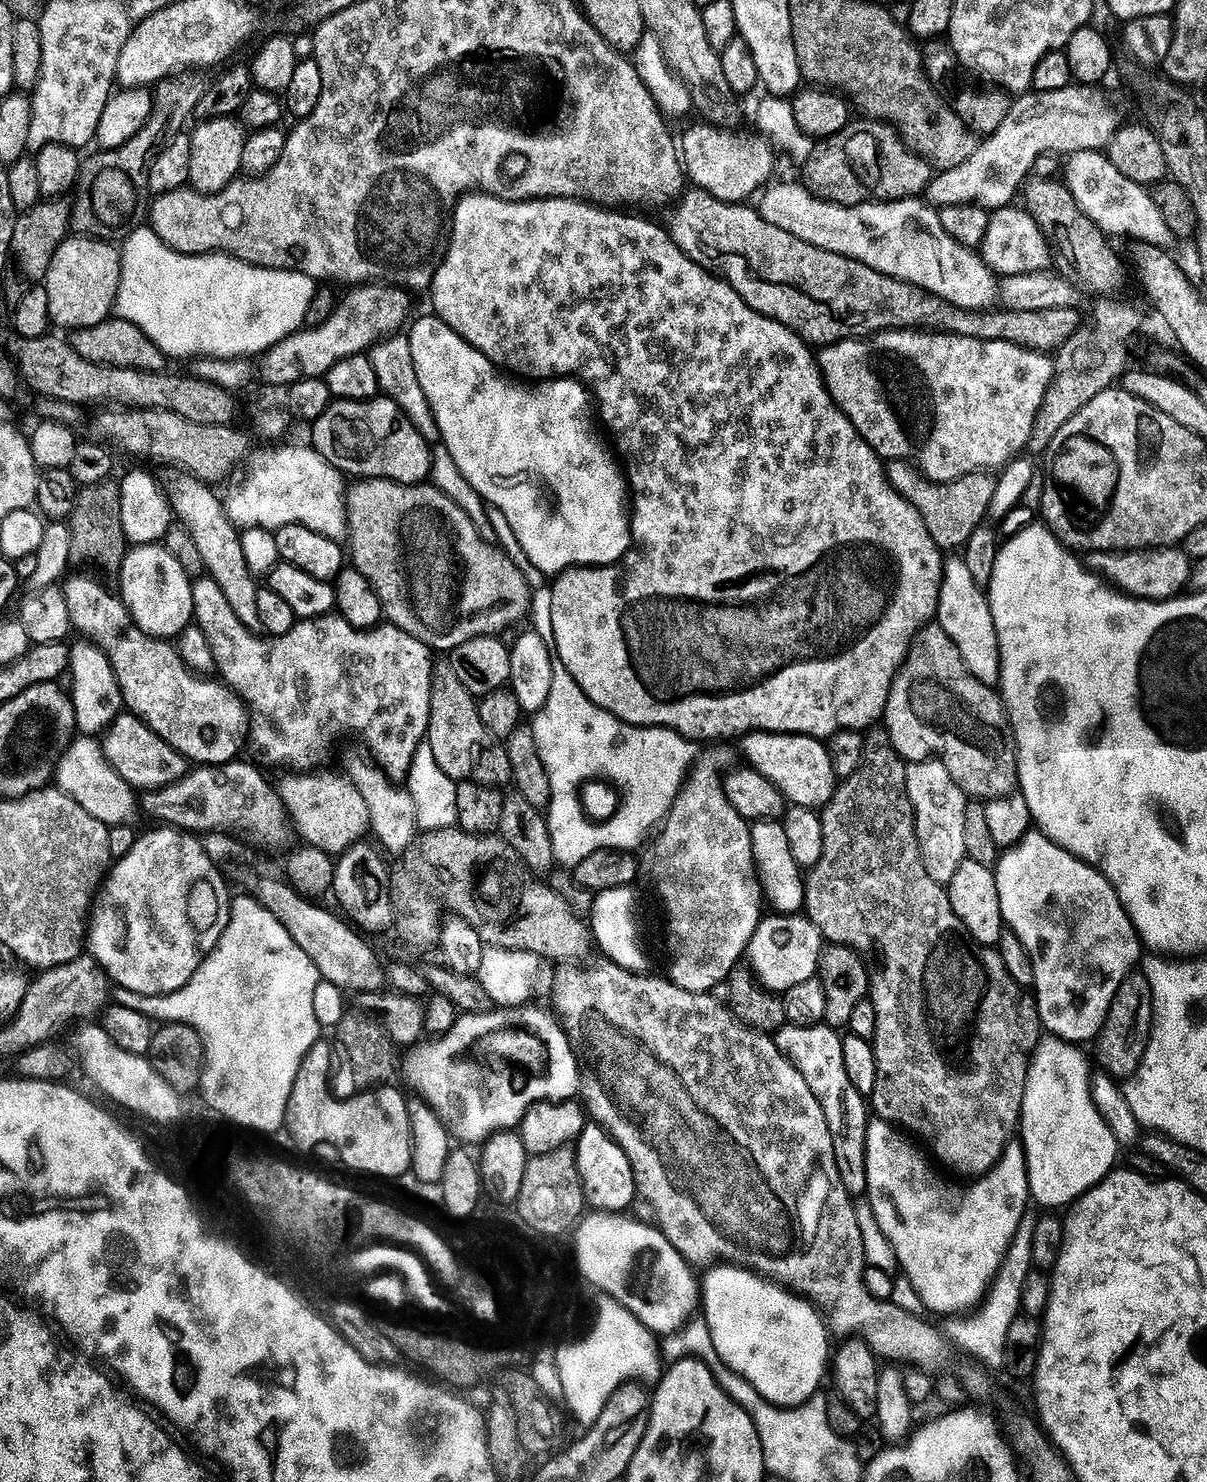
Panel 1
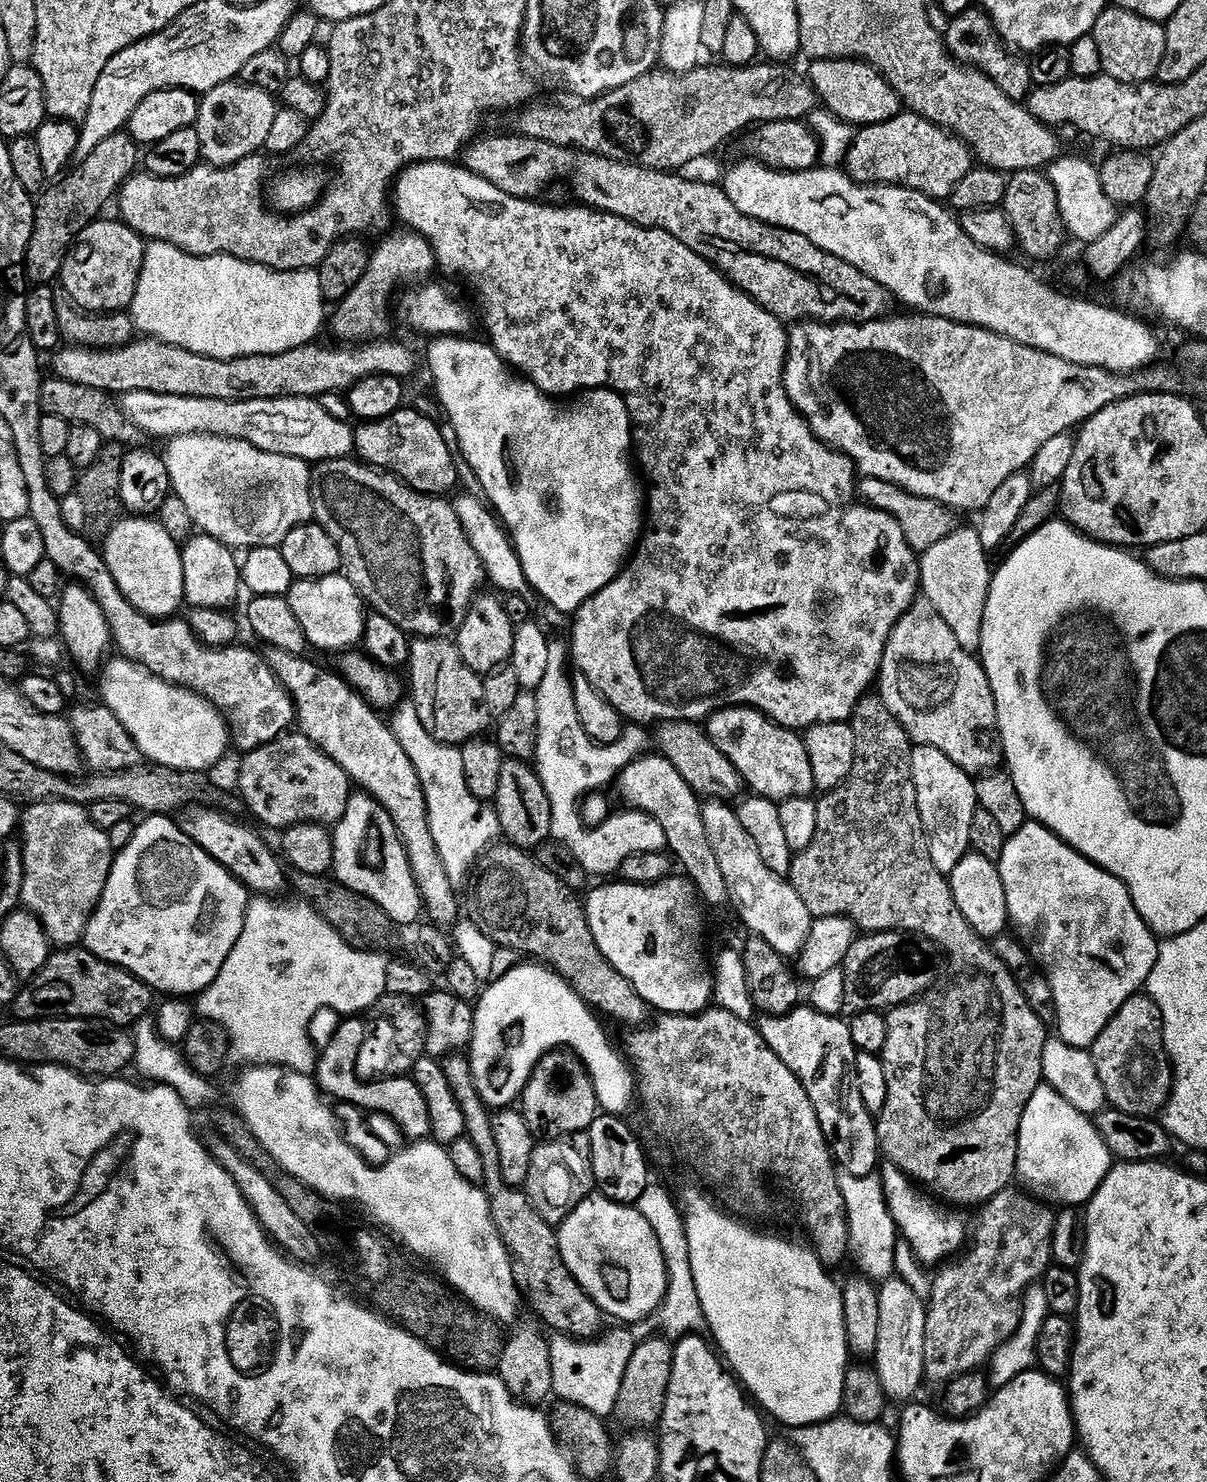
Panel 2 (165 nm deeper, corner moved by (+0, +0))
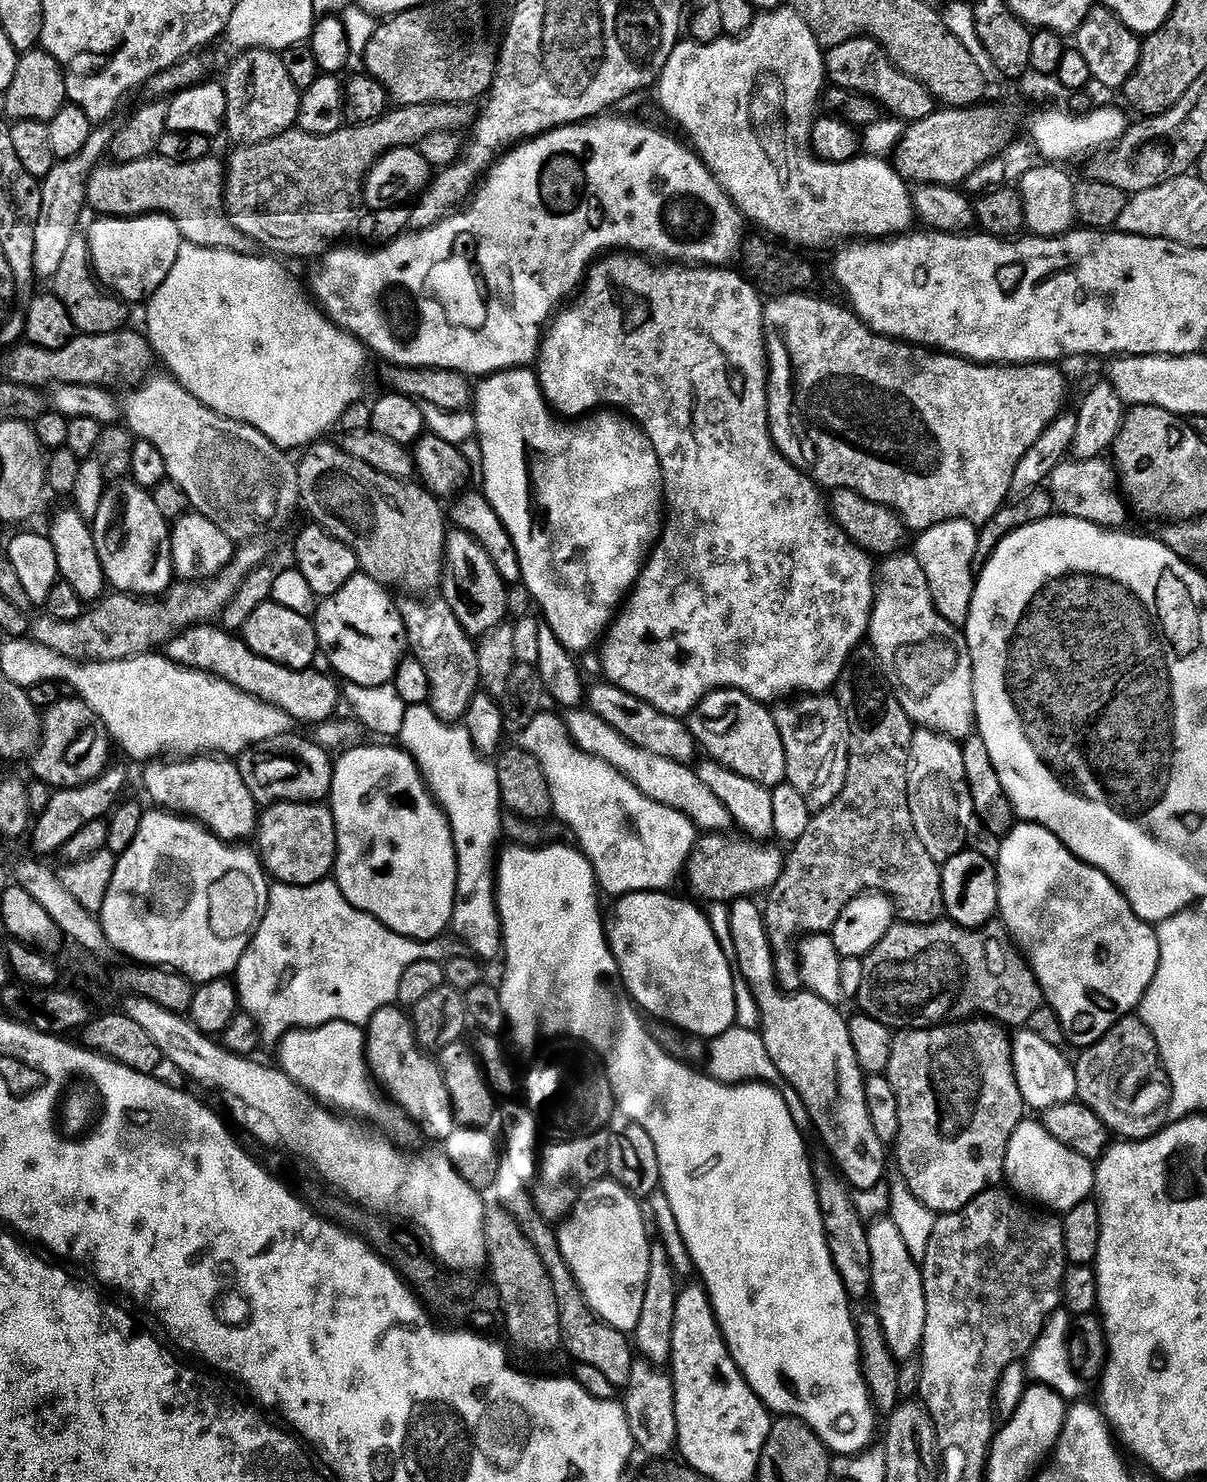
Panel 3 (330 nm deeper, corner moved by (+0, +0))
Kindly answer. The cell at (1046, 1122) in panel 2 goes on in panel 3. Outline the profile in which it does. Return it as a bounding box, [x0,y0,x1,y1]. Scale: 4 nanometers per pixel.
[1004,1118,1096,1214]

